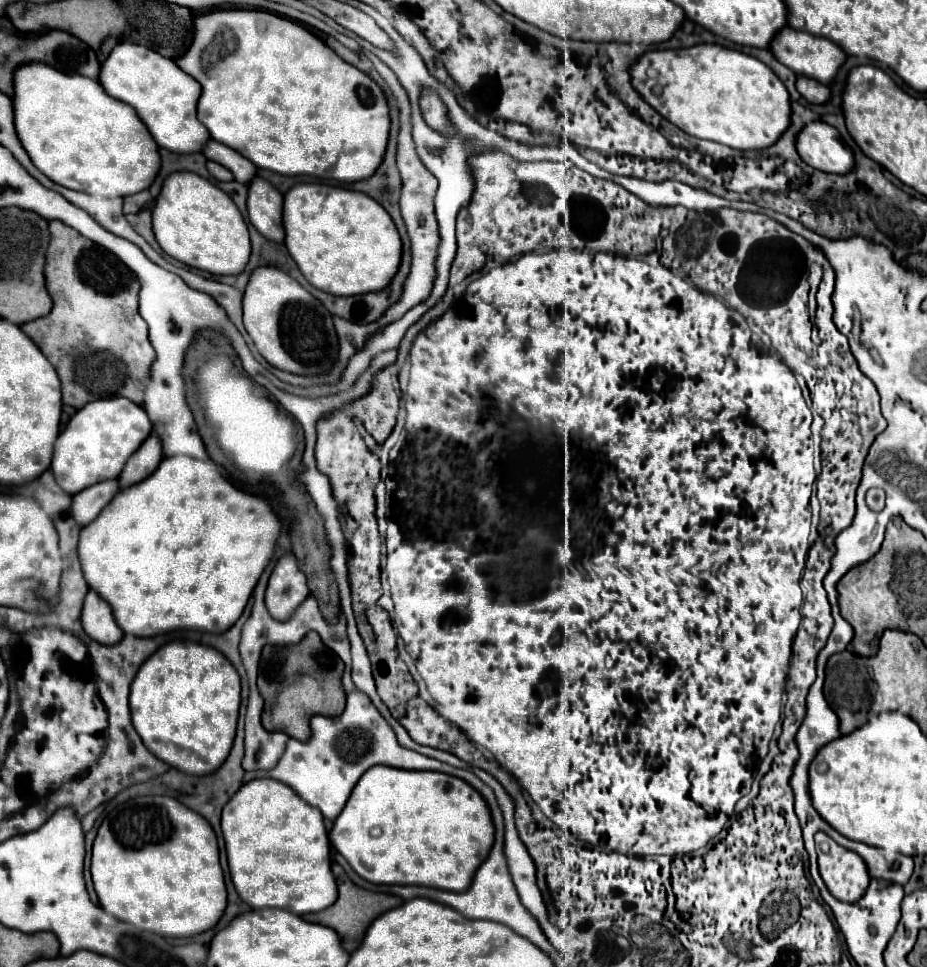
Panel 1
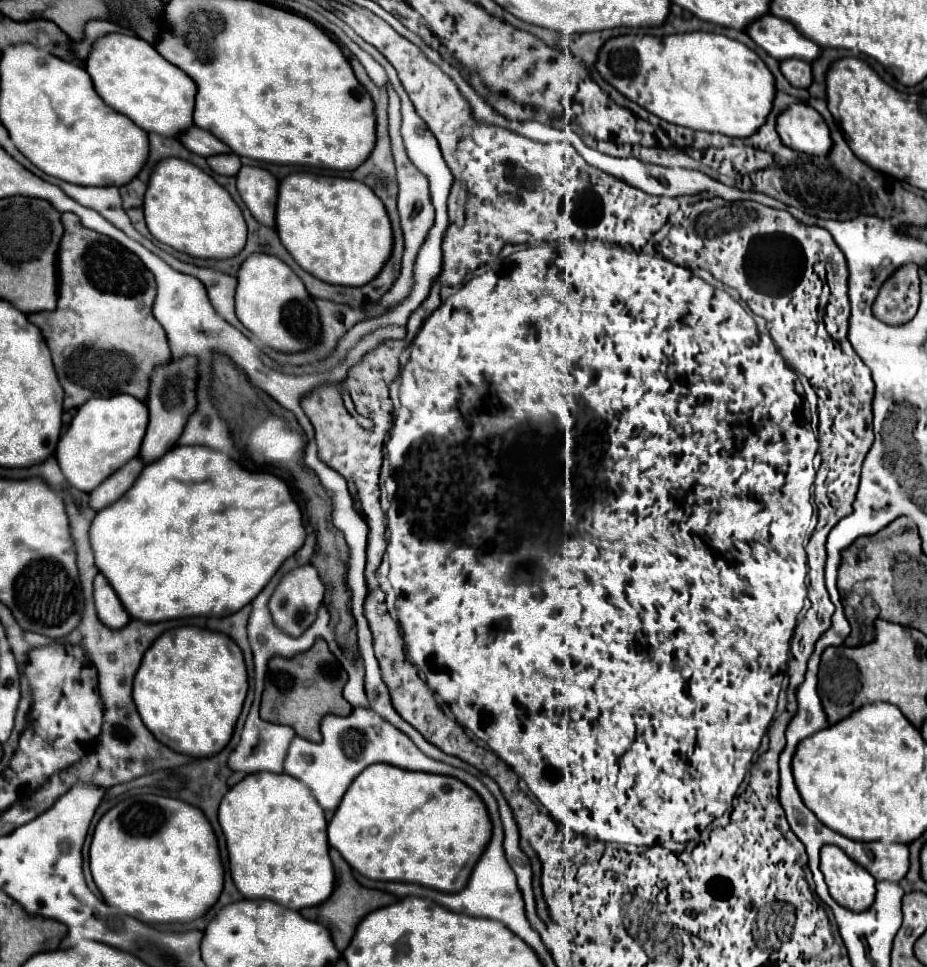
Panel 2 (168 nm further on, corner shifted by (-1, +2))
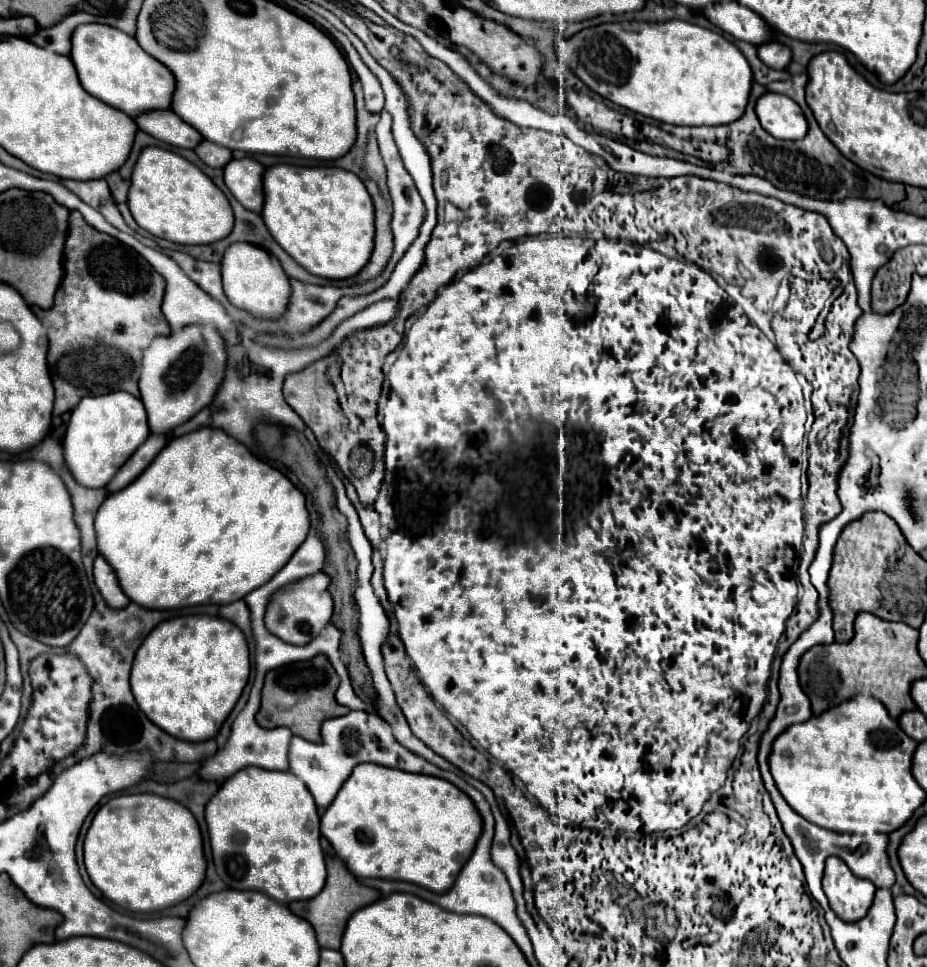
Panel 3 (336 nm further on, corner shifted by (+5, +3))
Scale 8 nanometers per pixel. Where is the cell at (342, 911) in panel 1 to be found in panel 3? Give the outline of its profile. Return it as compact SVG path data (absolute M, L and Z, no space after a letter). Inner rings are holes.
M322 838L322 850L324 850L324 856L326 856L326 868L328 868L328 880L326 880L326 886L322 888L322 892L318 896L314 896L314 900L306 900L306 902L294 902L290 908L306 918L314 930L316 930L316 938L320 942L320 948L334 948L338 950L340 948L340 938L344 934L344 928L346 928L346 922L348 918L362 906L368 906L372 902L378 902L382 898L382 894L374 888L368 888L368 886L362 886L356 882L356 878L348 872L346 864L342 864L342 860L334 854L334 850L330 848L330 842L326 838Z

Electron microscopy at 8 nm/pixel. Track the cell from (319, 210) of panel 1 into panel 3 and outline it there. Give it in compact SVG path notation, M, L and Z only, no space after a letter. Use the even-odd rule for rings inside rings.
M276 164L264 172L264 194L266 200L262 218L272 238L310 274L330 280L344 280L356 276L368 264L374 250L374 234L376 234L374 204L366 186L356 174L330 166L302 168L292 164Z

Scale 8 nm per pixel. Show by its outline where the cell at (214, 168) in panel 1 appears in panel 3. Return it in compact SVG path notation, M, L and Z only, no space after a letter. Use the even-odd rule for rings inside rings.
M208 140L198 144L198 148L194 152L210 168L224 168L232 160L232 152L228 148L222 148L220 144L210 144Z

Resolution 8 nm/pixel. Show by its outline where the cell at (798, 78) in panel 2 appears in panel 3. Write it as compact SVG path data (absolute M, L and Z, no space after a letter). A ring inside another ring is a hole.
M778 42L758 46L758 56L766 66L770 66L774 70L786 70L792 62L790 48L784 44L778 44Z

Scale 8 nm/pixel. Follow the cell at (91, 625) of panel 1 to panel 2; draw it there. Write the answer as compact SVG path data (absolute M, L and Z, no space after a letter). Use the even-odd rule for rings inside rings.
M98 573L94 579L94 603L98 617L106 627L120 629L130 621L130 615L126 613L122 601L102 573Z

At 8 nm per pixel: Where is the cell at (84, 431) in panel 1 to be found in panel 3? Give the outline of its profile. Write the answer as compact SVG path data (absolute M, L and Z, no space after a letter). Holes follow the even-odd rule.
M110 392L104 396L86 396L72 410L62 440L64 462L78 484L86 488L104 488L114 472L134 454L134 450L150 436L144 404L128 392Z

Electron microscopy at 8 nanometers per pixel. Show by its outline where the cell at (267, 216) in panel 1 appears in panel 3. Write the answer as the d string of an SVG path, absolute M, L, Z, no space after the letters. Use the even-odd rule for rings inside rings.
M254 158L230 160L224 168L224 182L234 198L252 212L262 212L264 188L262 188L264 166Z

